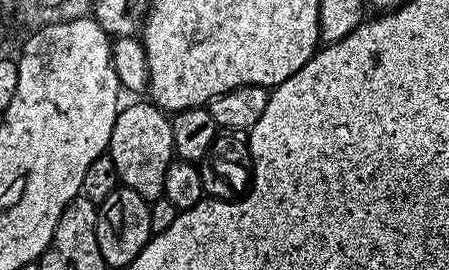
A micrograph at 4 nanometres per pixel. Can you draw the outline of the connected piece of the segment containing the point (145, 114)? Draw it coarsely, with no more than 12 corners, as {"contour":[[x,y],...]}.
{"contour":[[122,106],[107,154],[120,186],[165,194],[175,158],[170,116]]}

